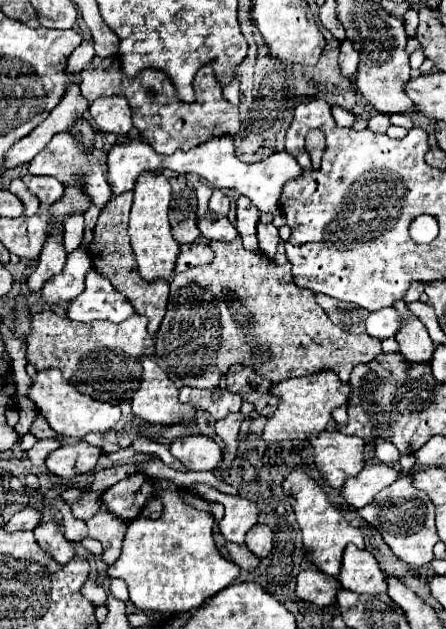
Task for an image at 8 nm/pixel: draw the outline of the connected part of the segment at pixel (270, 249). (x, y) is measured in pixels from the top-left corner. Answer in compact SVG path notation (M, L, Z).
M259 222L259 224L257 224L257 236L259 236L259 248L261 248L269 258L273 258L273 256L275 256L275 250L277 250L277 242L279 242L277 228L275 228L273 224Z

